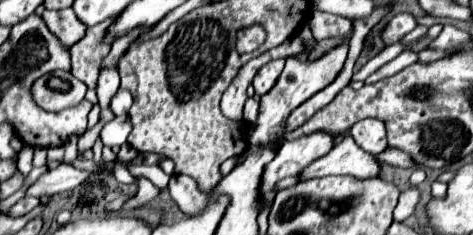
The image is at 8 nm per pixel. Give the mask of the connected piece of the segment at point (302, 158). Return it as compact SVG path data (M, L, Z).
M313 132L297 140L285 140L277 156L265 168L263 184L261 184L261 194L265 200L263 204L267 206L273 202L273 196L275 196L273 186L281 178L301 172L307 164L327 154L333 148L333 142L335 142L335 134L329 134L329 132Z

